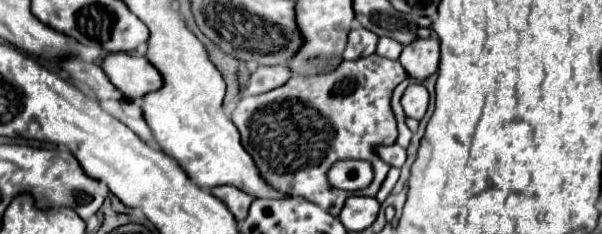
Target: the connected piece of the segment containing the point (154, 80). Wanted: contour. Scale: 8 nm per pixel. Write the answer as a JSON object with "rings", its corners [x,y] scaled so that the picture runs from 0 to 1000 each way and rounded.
{"rings":[[[229,205],[218,231],[213,222],[191,222],[191,231],[181,231],[168,265],[168,291],[178,316],[178,333],[184,342],[184,359],[191,359],[191,376],[211,427],[238,419],[244,393],[261,385],[271,359],[267,316],[244,256],[243,214],[243,205]]]}

